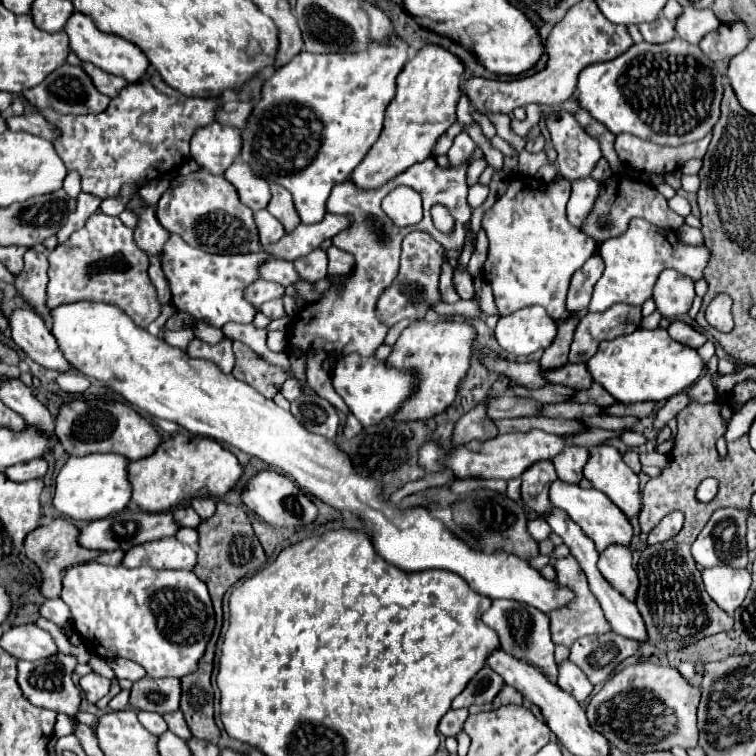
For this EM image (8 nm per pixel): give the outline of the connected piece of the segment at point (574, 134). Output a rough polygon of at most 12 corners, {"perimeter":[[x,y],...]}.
{"perimeter":[[547,110],[559,174],[589,178],[601,160],[599,142],[575,116]]}

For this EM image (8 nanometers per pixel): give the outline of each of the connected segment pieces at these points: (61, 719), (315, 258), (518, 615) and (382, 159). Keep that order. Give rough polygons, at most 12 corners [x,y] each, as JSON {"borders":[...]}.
{"borders":[[[59,714],[53,736],[61,738],[75,732],[77,718]],[[315,248],[297,258],[303,280],[317,282],[327,276],[327,252]],[[515,600],[481,618],[501,648],[557,682],[549,618]],[[407,60],[383,134],[351,174],[379,188],[431,156],[455,122],[463,64]]]}

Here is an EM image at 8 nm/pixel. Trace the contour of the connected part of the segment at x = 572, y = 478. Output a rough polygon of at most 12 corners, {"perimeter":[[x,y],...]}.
{"perimeter":[[565,448],[553,458],[559,480],[579,484],[587,448]]}

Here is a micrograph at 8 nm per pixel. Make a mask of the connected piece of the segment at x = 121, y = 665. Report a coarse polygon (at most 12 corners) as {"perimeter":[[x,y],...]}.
{"perimeter":[[125,658],[109,660],[119,680],[137,682],[145,676],[139,664]]}

